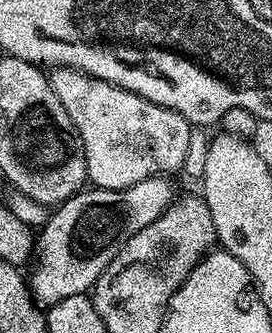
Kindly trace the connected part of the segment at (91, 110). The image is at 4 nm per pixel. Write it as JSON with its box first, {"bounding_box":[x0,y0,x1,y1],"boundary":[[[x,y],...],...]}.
{"bounding_box":[48,67,193,191],"boundary":[[[73,67],[55,68],[48,75],[48,83],[54,89],[54,97],[58,97],[66,113],[70,113],[70,121],[86,157],[87,182],[92,187],[115,191],[126,189],[130,185],[138,185],[138,181],[153,179],[156,175],[171,176],[171,171],[178,170],[187,161],[188,150],[192,147],[193,128],[174,109],[146,101],[146,97],[138,97],[138,93],[130,93],[118,85],[95,79]]]}

